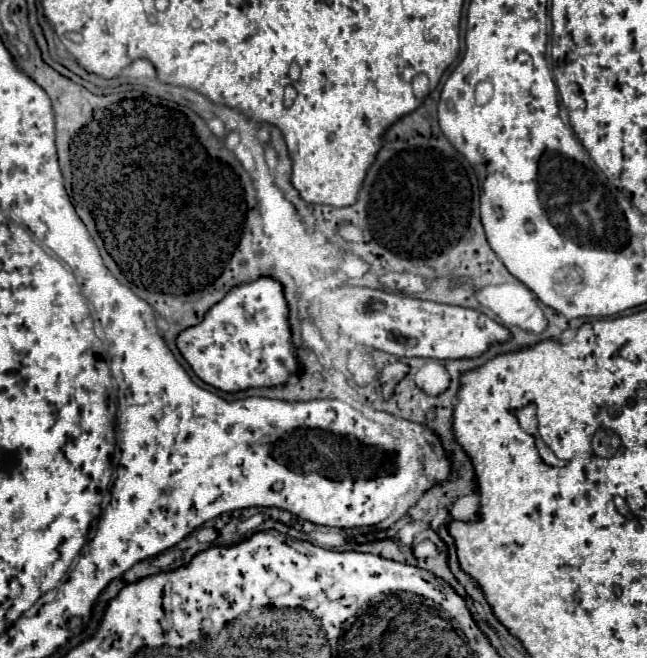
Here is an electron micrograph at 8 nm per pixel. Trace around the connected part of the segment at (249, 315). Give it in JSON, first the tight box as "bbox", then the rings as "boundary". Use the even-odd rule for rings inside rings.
{"bbox":[176,277,298,393],"boundary":[[[270,277],[232,289],[224,301],[208,309],[200,325],[180,333],[176,345],[198,377],[222,391],[236,393],[248,387],[274,387],[298,381],[296,359],[290,347],[288,305],[280,283]]]}

